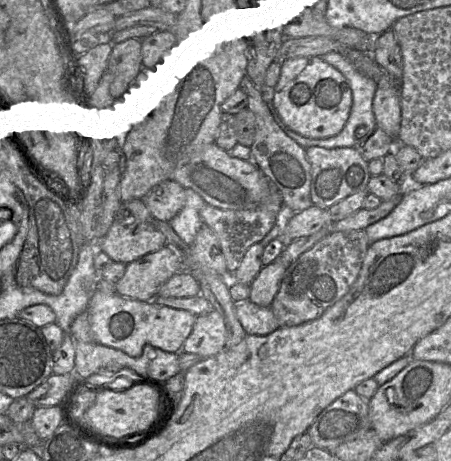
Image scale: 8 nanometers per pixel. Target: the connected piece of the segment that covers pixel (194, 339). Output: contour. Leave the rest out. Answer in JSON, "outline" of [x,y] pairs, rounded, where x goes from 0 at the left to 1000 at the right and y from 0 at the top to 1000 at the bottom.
{"outline":[[[475,670],[435,688],[426,720],[410,738],[404,761],[461,777],[499,757],[501,735],[503,716],[497,692]]]}

